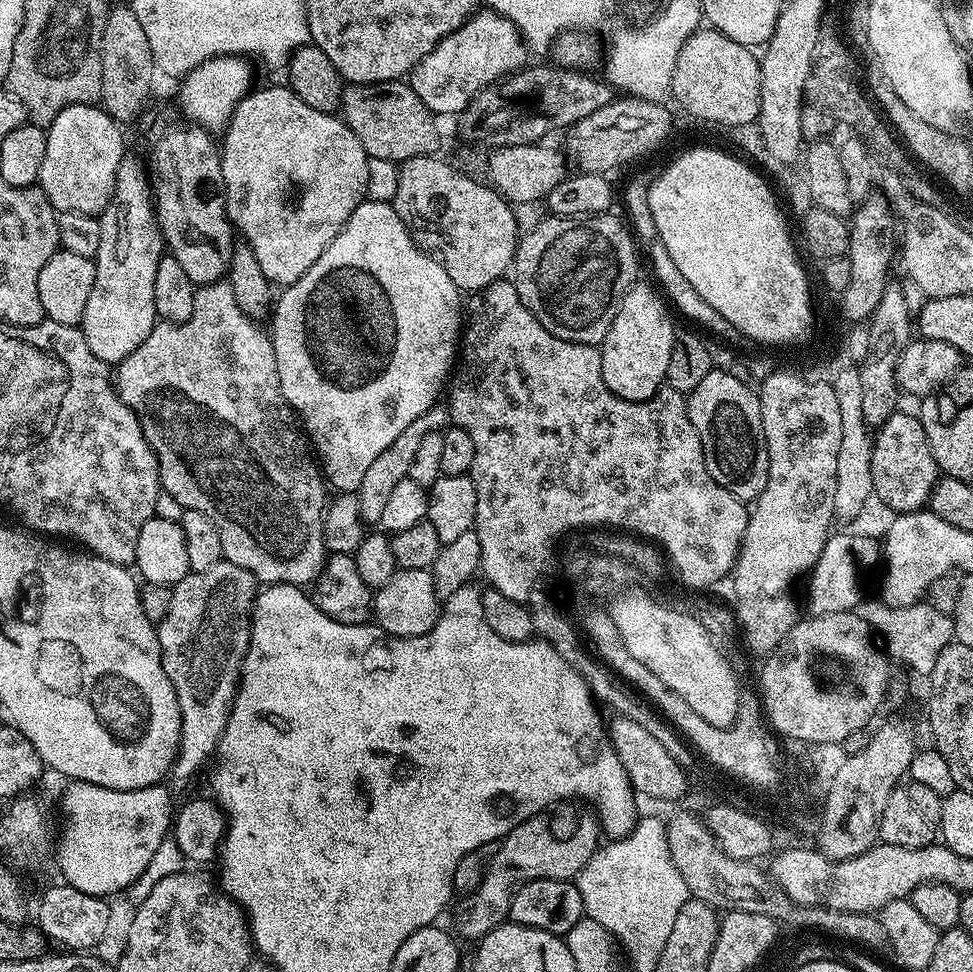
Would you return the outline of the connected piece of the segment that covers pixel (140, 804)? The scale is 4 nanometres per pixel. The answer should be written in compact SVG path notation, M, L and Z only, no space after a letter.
M77 780L67 785L64 792L64 829L59 829L54 857L60 863L63 883L101 898L112 898L115 892L123 893L144 872L144 865L154 858L154 850L169 839L174 804L164 786L138 790L114 790L97 784Z

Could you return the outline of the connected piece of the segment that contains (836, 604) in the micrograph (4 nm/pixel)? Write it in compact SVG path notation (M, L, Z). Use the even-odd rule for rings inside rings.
M848 530L833 531L806 580L809 608L807 611L814 616L825 616L856 610L866 596L863 586L860 585L860 575L875 564L877 567L881 560L882 548L876 538L852 536Z

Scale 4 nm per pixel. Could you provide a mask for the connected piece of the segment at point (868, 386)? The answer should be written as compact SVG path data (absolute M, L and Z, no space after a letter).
M889 286L882 294L882 302L873 310L868 329L868 353L859 365L862 378L862 417L867 427L875 430L884 425L884 420L897 411L898 385L896 371L902 350L914 339L914 316L907 304L907 295L896 286Z

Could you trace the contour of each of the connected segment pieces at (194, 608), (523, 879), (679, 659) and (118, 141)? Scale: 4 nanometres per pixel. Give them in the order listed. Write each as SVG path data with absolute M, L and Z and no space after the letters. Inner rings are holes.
M223 558L210 566L210 570L189 571L188 576L172 588L170 610L166 610L166 618L156 624L160 661L166 670L166 678L170 678L174 686L180 711L180 745L172 764L171 779L190 779L204 763L207 765L213 759L220 747L220 739L226 730L226 722L230 718L230 710L236 697L236 688L240 684L242 662L246 658L250 642L252 604L256 601L257 591L258 581L250 574L250 570L242 570L242 566L234 566L234 562Z
M547 815L532 816L526 822L514 826L510 834L499 841L498 854L490 862L486 870L486 878L482 878L482 886L478 890L459 897L456 908L455 931L471 942L479 941L490 930L508 920L508 911L512 901L512 893L531 880L570 880L575 881L586 866L586 862L595 854L602 840L602 829L595 815L584 816L576 824L576 829L569 836L555 836L548 825Z
M644 590L624 593L625 596L613 602L610 615L614 626L618 626L626 650L630 650L650 674L658 674L658 678L684 698L706 722L722 728L730 727L738 714L740 681L737 674L732 673L726 656L717 655L716 648L708 644L708 636L700 632L697 624L692 624L691 618L656 608L655 595L647 596L649 593Z
M75 104L66 106L46 131L46 158L42 158L39 188L57 213L73 212L99 217L114 194L118 166L126 155L121 125L103 107Z

